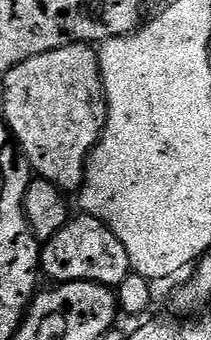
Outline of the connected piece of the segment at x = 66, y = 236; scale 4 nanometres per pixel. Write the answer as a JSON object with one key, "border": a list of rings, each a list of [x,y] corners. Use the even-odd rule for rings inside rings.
{"border":[[[87,215],[73,216],[49,241],[43,242],[40,255],[40,269],[48,277],[53,277],[53,282],[67,283],[70,281],[93,281],[96,285],[118,287],[133,272],[130,259],[126,255],[126,247],[113,233],[98,219]]]}

